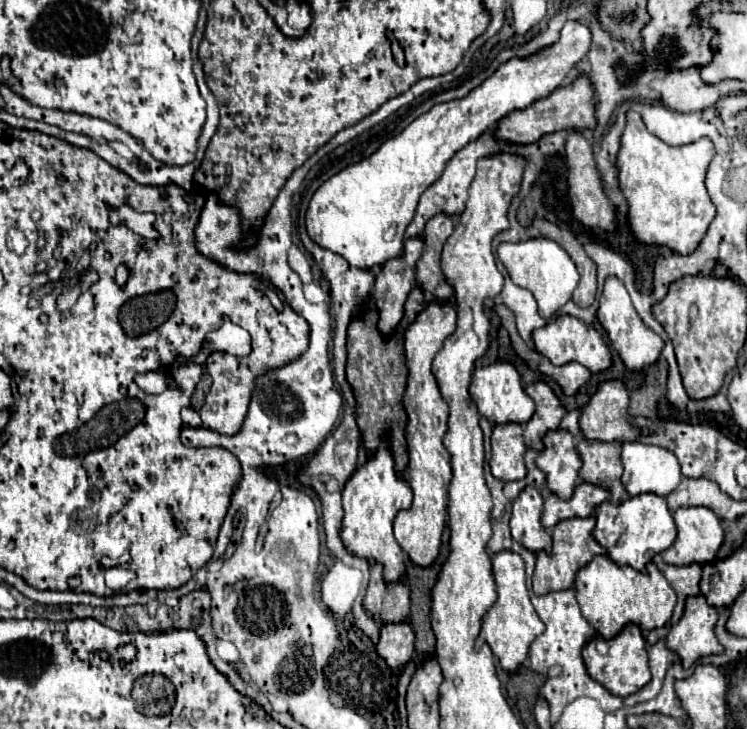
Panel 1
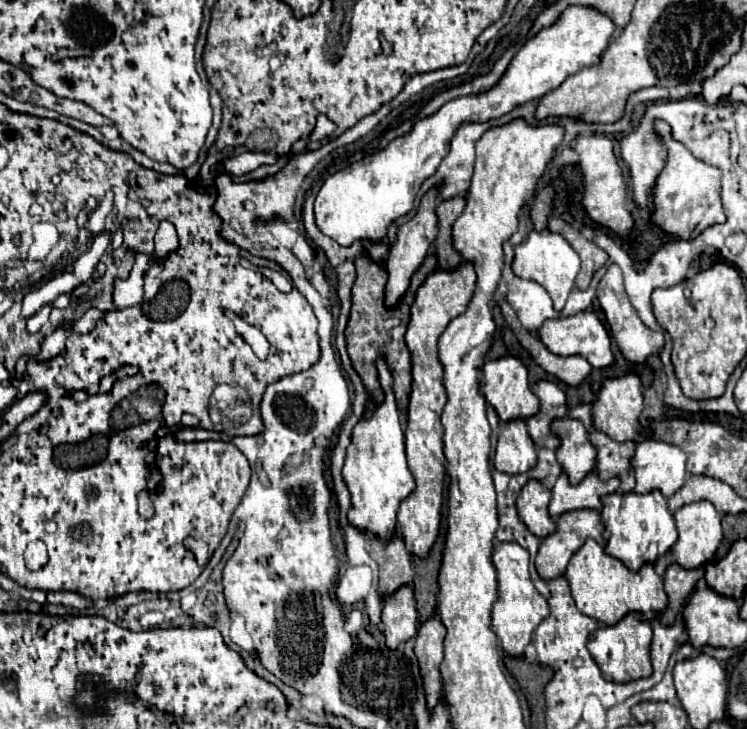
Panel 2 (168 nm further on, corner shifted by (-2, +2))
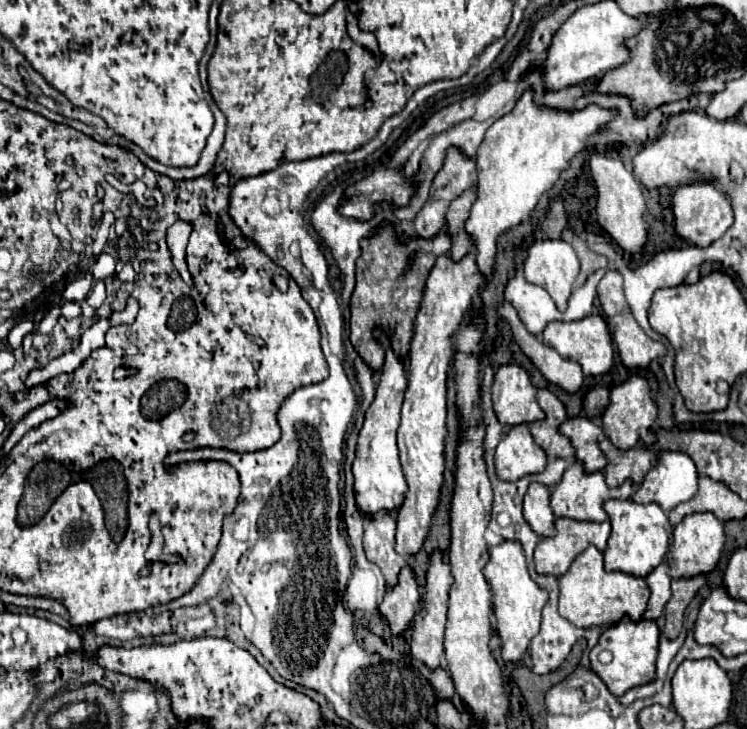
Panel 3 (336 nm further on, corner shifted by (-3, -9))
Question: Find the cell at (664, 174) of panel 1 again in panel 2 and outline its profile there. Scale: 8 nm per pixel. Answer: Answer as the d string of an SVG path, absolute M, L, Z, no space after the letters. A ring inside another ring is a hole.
M662 120L654 122L654 132L664 140L668 148L668 158L662 172L652 186L652 204L654 210L650 214L650 222L662 228L668 234L674 234L682 240L694 240L708 226L722 224L726 220L722 204L720 204L720 176L722 172L698 158L682 144L670 136L670 126Z

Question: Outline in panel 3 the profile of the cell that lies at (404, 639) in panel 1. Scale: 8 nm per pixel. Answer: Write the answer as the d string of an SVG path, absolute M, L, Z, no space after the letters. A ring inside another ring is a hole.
M403 567L397 583L385 593L379 611L389 621L391 633L403 633L419 609L419 585L411 567Z

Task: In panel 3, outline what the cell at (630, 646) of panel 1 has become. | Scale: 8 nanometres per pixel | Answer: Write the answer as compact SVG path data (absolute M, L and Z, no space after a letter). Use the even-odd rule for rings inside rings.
M623 617L619 621L619 625L611 625L601 633L599 643L591 651L591 669L603 679L603 683L607 685L607 689L613 695L623 695L625 691L629 691L637 685L651 683L655 679L657 647L659 647L659 625L657 625L657 621L647 621L647 619L631 621L629 617ZM603 649L613 653L613 661L609 665L599 663L599 659L597 659L597 655Z

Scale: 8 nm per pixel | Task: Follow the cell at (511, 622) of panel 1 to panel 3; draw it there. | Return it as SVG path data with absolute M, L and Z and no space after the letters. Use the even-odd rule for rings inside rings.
M501 541L495 547L489 547L489 563L483 569L491 593L493 593L493 609L497 615L497 633L503 643L503 661L517 663L527 649L529 641L539 633L541 625L541 609L547 603L547 591L539 587L527 571L525 555L519 541Z

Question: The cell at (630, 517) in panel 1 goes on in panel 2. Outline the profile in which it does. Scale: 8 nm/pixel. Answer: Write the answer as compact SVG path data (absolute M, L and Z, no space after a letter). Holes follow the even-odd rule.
M652 490L648 494L608 494L602 496L602 524L606 538L606 552L618 560L622 560L630 570L638 572L644 564L644 554L652 542L658 544L660 556L666 554L678 538L674 516L668 510L666 498L662 492Z

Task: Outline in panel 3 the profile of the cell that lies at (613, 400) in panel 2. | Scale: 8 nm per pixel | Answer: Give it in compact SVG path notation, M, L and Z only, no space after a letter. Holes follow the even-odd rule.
M633 375L625 383L611 389L609 407L603 413L603 431L615 447L631 449L639 443L639 432L645 430L645 428L641 429L641 419L643 419L643 425L649 429L655 423L655 417L657 417L657 405L649 395L647 379L641 375ZM641 407L643 407L643 417L641 417Z

